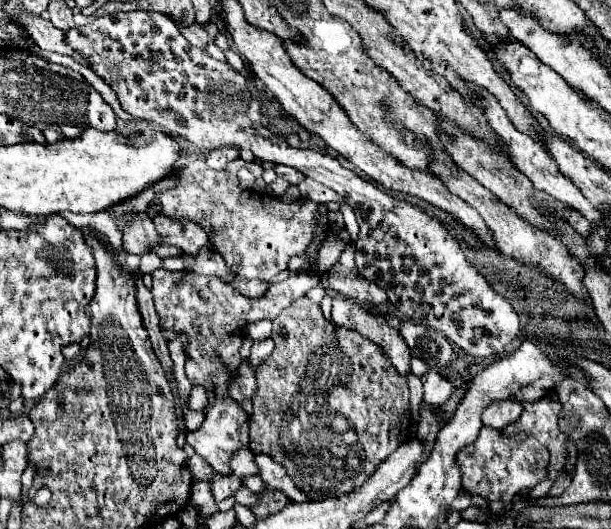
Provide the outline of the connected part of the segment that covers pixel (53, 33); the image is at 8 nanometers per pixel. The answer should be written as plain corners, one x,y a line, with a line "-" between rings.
22,16
22,18
16,18
16,20
28,30
30,38
38,44
38,48
72,56
76,62
80,62
80,64
84,64
84,66
90,66
78,52
74,52
74,50
68,46
64,30
54,28
48,20
40,18
40,16

